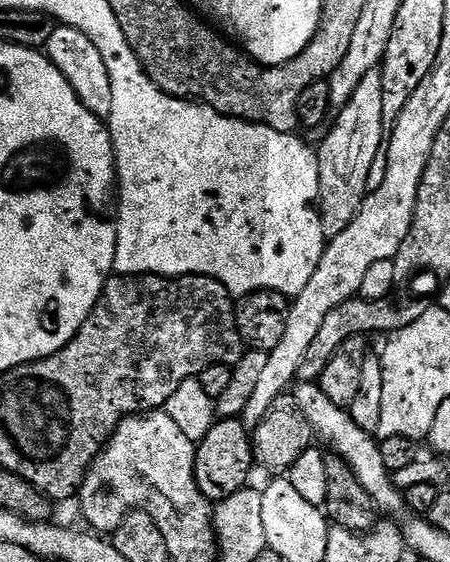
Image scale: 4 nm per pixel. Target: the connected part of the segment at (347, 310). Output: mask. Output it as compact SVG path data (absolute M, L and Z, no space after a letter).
M409 301L406 305L399 306L397 313L392 313L387 307L388 304L385 303L357 304L350 303L335 307L329 312L327 319L323 319L323 324L319 326L315 340L311 342L311 347L307 350L307 356L304 357L303 363L299 363L299 371L296 376L298 382L320 382L327 363L344 347L347 338L361 339L364 338L364 333L382 333L385 335L390 331L402 329L411 323L415 323L415 319L419 319L419 315L423 315L423 311L427 311L431 307L429 301Z

